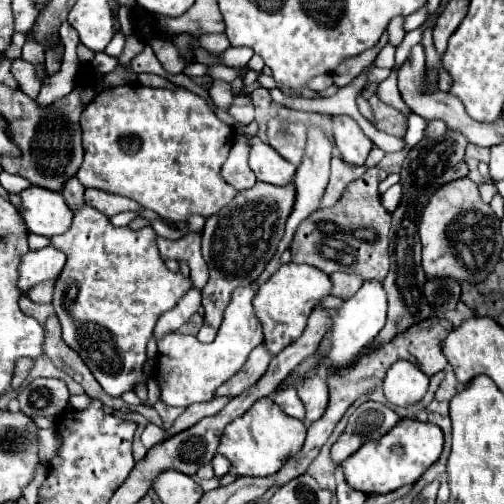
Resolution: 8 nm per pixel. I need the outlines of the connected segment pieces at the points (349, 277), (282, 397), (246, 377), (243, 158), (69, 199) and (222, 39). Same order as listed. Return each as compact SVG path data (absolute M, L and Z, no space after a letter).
M335 272L329 276L331 278L331 296L337 296L341 300L347 300L351 296L355 296L355 292L361 288L363 280L357 274L345 274L345 272Z
M283 386L283 388L277 390L275 394L271 394L271 400L273 400L287 416L293 416L293 418L303 420L303 404L301 404L301 400L297 398L295 386Z
M261 344L259 348L255 348L251 352L251 356L243 364L243 368L231 380L227 380L227 384L223 384L223 388L219 388L219 392L215 392L215 396L235 398L235 396L243 394L247 388L251 388L265 374L269 362L271 362L271 354L267 354L265 346Z
M237 134L235 144L229 152L229 158L225 160L223 168L221 168L221 176L223 180L227 180L235 190L247 190L251 186L255 186L257 178L251 172L249 164L247 164L247 156L249 156L249 148L247 148L247 138L243 134Z
M73 176L73 180L67 180L67 184L63 186L63 192L61 192L61 194L63 194L65 202L69 204L69 208L71 208L71 210L77 210L77 208L81 208L81 206L85 204L83 192L85 192L83 184L79 184L77 176Z
M201 34L199 40L201 40L201 46L211 54L221 54L231 46L225 34Z

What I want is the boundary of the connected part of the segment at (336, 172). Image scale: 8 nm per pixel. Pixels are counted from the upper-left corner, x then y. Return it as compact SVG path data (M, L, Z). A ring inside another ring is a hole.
M333 158L333 162L331 162L331 180L329 180L327 188L325 188L325 194L323 194L323 200L321 200L319 208L331 208L343 196L347 184L357 180L363 172L365 172L365 166L349 168L339 158Z

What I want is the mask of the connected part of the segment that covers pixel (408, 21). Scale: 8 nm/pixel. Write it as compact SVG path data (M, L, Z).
M423 8L423 10L417 12L417 14L407 16L407 18L405 18L405 32L411 32L411 30L419 28L419 26L425 22L425 18L427 18L427 8Z

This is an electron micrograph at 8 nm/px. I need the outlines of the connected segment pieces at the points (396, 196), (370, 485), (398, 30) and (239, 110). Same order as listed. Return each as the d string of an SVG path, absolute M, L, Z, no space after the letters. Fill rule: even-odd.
M401 184L391 186L391 188L381 196L381 202L383 202L385 210L387 210L387 212L393 212L393 210L395 210L395 206L399 206L401 196L403 196L403 186L401 186Z
M399 420L379 440L367 440L351 458L341 462L345 480L367 494L387 494L405 484L415 484L419 476L441 456L443 432L431 422Z
M397 16L395 20L391 20L387 32L389 32L389 44L391 44L393 48L397 48L397 46L403 42L403 38L405 38L405 32L403 32L403 18Z
M243 106L233 107L233 110L228 110L229 114L235 118L235 120L239 120L239 122L243 122L243 124L249 124L254 121L255 112L253 106Z

